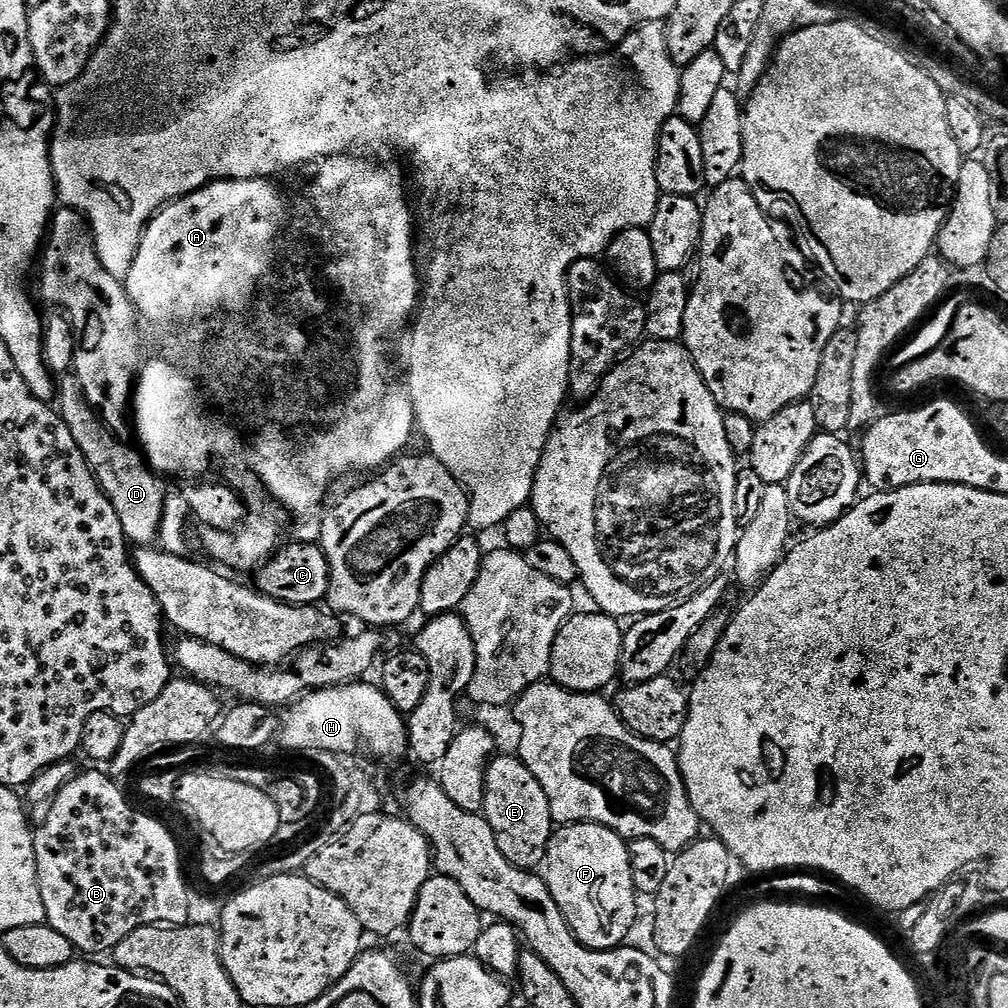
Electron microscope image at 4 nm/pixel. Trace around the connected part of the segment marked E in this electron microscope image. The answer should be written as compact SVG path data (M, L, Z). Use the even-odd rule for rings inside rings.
M497 755L488 766L484 779L484 807L482 815L498 842L498 850L515 868L536 870L548 855L548 844L554 833L550 802L538 779L516 756Z

